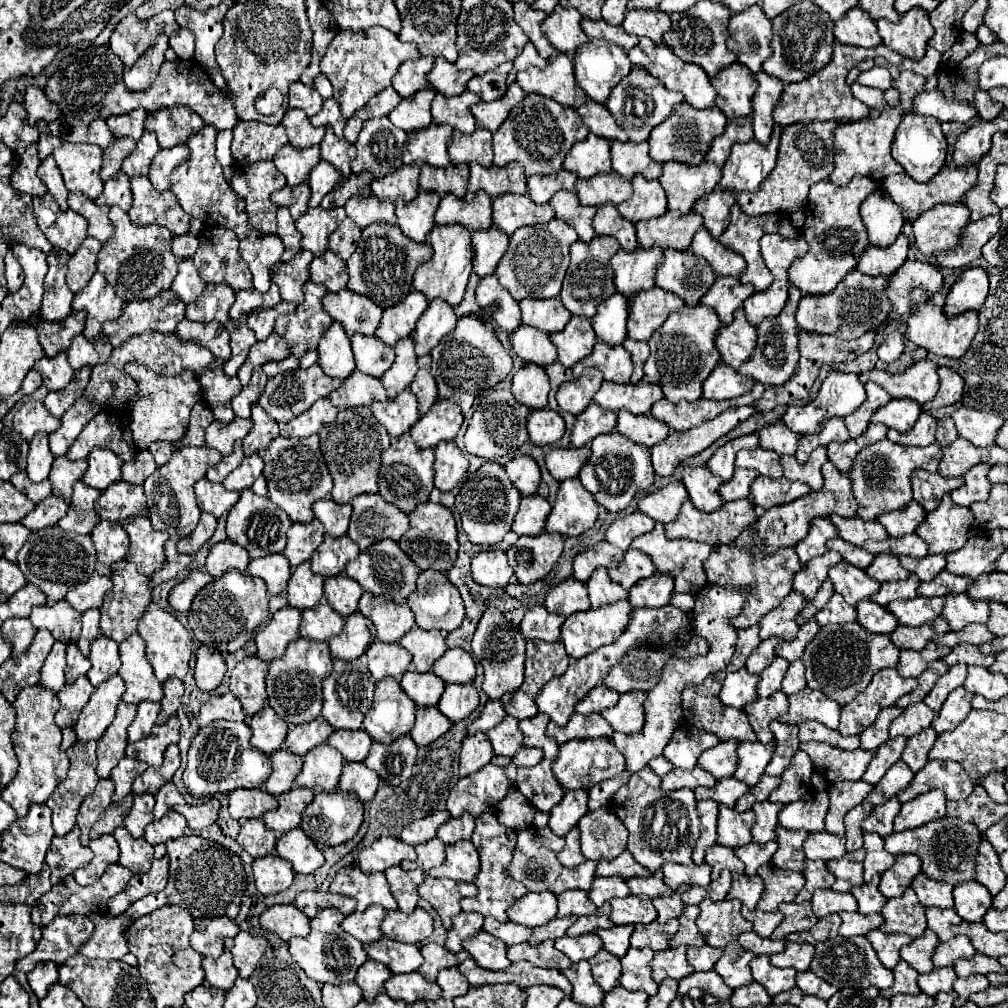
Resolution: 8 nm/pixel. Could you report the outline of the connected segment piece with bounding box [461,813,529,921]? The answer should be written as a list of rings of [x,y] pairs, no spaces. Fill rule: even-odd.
[[[483,813],[477,817],[477,827],[473,831],[473,845],[475,849],[479,851],[479,857],[481,857],[481,871],[475,879],[475,885],[479,889],[477,897],[473,899],[463,899],[461,901],[461,907],[463,911],[475,911],[475,913],[481,913],[483,917],[495,917],[497,921],[507,921],[507,909],[523,895],[523,893],[529,893],[527,887],[523,887],[523,883],[511,879],[507,875],[507,863],[511,863],[511,855],[513,855],[513,847],[515,847],[515,839],[517,839],[517,833],[511,831],[509,827],[503,827],[495,813]]]

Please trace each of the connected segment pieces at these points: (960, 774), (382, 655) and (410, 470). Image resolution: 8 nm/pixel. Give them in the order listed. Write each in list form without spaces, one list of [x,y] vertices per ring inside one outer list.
[[[927,761],[927,765],[915,773],[911,785],[899,791],[897,799],[907,803],[931,789],[945,791],[947,799],[965,799],[973,793],[975,781],[955,761]]]
[[[377,639],[371,643],[365,655],[367,655],[369,671],[377,681],[385,677],[399,679],[409,669],[409,663],[413,657],[399,643],[381,643]]]
[[[409,433],[395,437],[391,447],[383,453],[379,469],[379,495],[397,505],[403,513],[411,513],[419,503],[425,503],[433,491],[433,449],[419,449]]]

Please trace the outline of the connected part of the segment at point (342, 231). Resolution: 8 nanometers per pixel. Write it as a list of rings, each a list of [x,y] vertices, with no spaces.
[[[345,217],[343,223],[337,227],[337,231],[333,231],[333,235],[329,237],[329,249],[343,261],[347,261],[355,253],[359,239],[361,229],[349,217]]]

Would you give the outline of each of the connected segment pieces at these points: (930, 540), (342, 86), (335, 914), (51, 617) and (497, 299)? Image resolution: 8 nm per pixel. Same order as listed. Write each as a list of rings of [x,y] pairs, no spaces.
[[[945,495],[935,511],[931,511],[923,525],[915,531],[927,545],[929,553],[951,553],[961,549],[969,537],[979,531],[971,509],[959,507]]]
[[[369,27],[365,31],[341,31],[327,47],[325,57],[321,59],[321,73],[333,85],[333,97],[341,105],[343,117],[351,117],[361,109],[369,99],[379,91],[391,85],[391,79],[397,75],[399,67],[407,59],[419,59],[421,53],[415,43],[403,43],[395,33],[385,27]]]
[[[323,909],[315,919],[311,919],[311,931],[307,937],[293,937],[289,941],[289,953],[293,961],[317,983],[351,983],[355,979],[355,971],[367,961],[363,945],[339,927],[341,921],[343,915],[337,909]]]
[[[59,601],[51,607],[33,607],[31,623],[37,629],[47,629],[57,641],[71,643],[79,639],[81,633],[81,613],[73,611],[65,601]]]
[[[495,275],[483,277],[475,291],[477,305],[507,333],[513,333],[521,325],[521,311],[509,291],[497,281]]]

